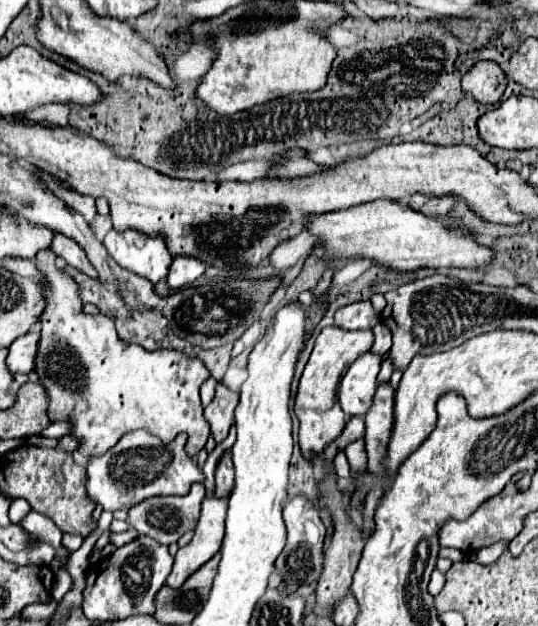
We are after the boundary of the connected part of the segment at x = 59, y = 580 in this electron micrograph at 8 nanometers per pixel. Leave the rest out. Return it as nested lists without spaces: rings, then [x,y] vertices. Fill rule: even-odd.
[[[61,569],[57,575],[55,575],[55,587],[53,587],[53,597],[55,599],[61,599],[67,591],[71,589],[71,577],[65,569]]]

